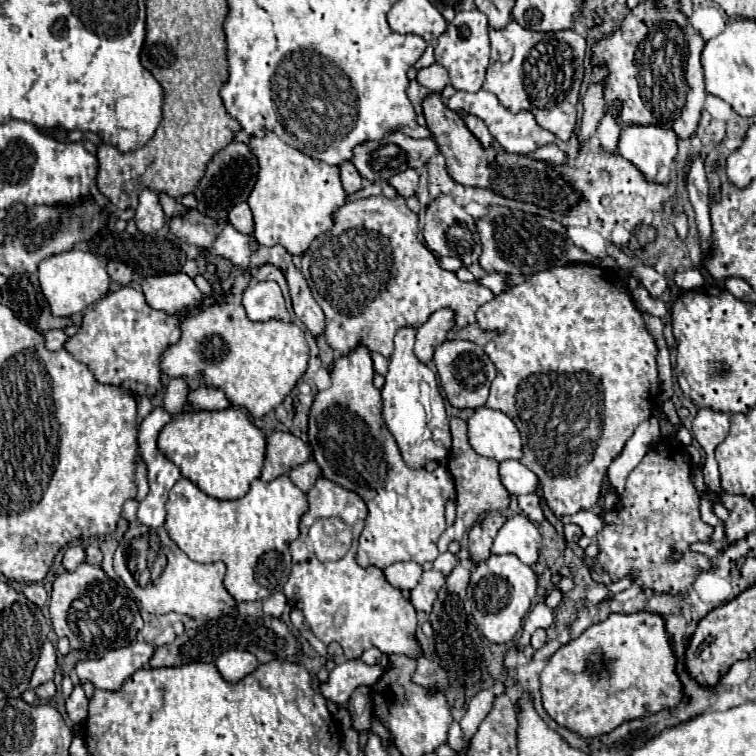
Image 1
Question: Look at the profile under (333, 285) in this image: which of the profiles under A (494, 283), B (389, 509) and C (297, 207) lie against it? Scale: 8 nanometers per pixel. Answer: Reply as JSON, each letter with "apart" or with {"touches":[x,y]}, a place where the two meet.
{"A":{"touches":[486,287]},"B":{"touches":[353,348]},"C":{"touches":[327,229]}}

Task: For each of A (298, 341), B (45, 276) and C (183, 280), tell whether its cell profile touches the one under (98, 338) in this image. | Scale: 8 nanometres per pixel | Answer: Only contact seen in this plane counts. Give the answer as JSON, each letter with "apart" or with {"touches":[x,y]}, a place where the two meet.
{"A":{"touches":[172,344]},"B":{"touches":[98,300]},"C":{"touches":[159,309]}}

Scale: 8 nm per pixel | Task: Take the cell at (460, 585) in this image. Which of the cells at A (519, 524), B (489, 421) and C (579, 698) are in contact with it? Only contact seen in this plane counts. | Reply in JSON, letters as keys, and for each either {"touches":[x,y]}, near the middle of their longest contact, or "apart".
{"A":"apart","B":"apart","C":"apart"}

